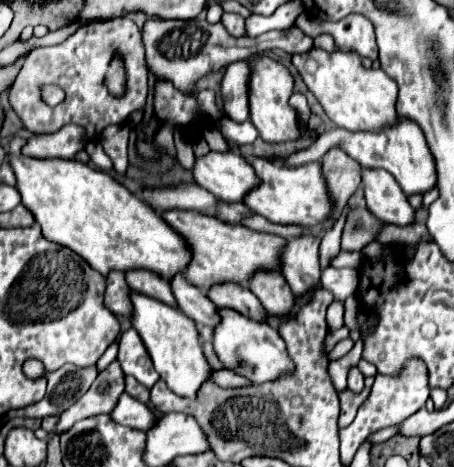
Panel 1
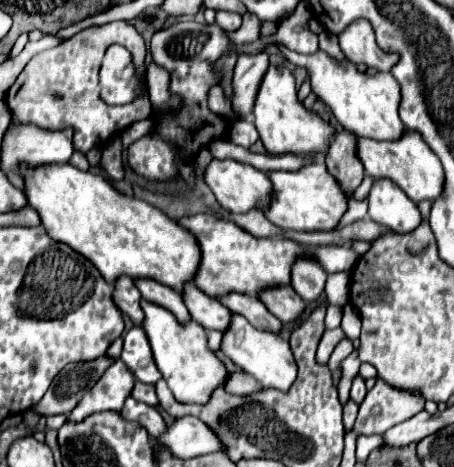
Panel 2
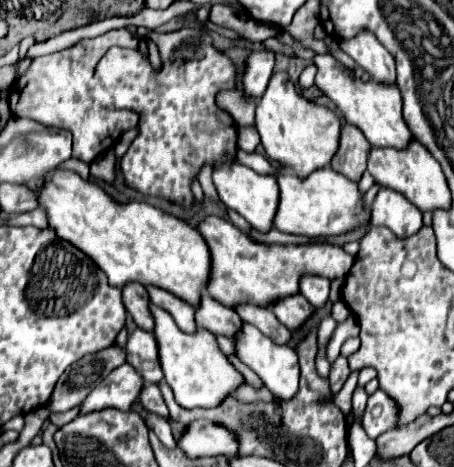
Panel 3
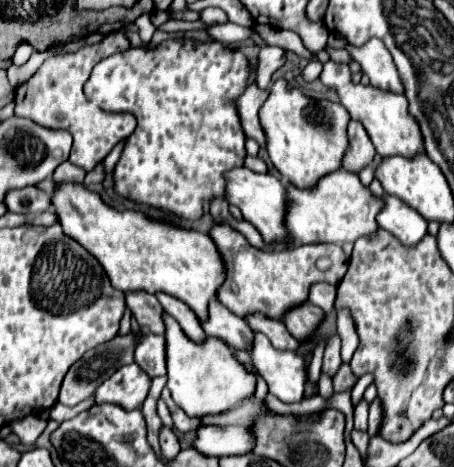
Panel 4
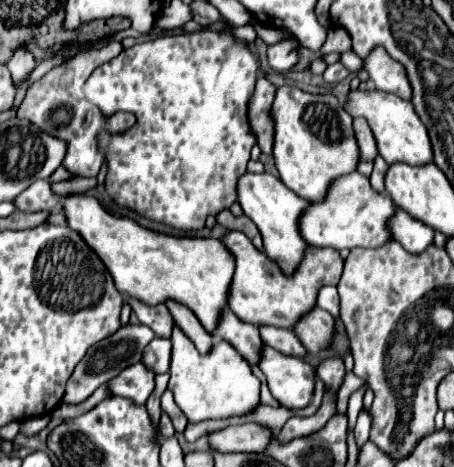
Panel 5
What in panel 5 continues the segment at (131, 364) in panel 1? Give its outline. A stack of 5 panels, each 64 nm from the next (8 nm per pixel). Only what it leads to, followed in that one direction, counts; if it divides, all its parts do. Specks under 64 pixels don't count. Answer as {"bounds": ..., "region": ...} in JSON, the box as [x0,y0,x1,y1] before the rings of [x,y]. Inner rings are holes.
{"bounds":[142,338,172,374],"region":[[[154,338],[148,344],[148,348],[144,348],[142,364],[154,374],[164,374],[170,370],[170,356],[172,356],[172,342],[166,338]]]}

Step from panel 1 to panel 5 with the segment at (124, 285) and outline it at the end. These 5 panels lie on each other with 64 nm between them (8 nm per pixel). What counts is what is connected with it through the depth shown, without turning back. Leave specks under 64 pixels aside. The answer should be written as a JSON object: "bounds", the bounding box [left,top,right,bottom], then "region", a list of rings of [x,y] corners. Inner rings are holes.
{"bounds":[128,298,176,338],"region":[[[130,298],[128,302],[130,302],[132,310],[136,312],[140,324],[146,324],[148,328],[152,328],[154,334],[160,338],[172,336],[172,328],[176,322],[164,304],[158,304],[158,308],[148,308],[146,304],[140,304],[140,300]]]}

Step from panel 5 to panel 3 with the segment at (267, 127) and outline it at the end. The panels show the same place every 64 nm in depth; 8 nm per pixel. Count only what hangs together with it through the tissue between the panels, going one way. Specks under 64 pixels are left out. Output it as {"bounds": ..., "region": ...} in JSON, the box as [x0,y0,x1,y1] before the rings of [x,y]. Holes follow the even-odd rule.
{"bounds":[220,88,260,126],"region":[[[242,88],[236,92],[222,92],[220,98],[220,106],[230,112],[230,116],[236,120],[238,126],[254,126],[254,112],[256,112],[256,104],[260,98],[248,96]]]}

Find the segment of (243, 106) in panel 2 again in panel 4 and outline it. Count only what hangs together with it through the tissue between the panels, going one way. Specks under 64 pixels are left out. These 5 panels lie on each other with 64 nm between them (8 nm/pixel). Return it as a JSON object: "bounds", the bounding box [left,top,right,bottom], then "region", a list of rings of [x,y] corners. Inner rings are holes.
{"bounds":[256,46,286,88],"region":[[[266,46],[260,50],[260,66],[258,66],[258,74],[256,74],[256,82],[262,88],[268,88],[270,76],[282,68],[286,64],[286,50],[278,48],[278,46]]]}

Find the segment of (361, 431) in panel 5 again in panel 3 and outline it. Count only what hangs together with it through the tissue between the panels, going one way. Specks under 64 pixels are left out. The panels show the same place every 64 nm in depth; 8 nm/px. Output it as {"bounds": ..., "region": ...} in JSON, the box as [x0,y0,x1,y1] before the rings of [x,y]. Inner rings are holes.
{"bounds":[352,388,368,424],"region":[[[356,388],[356,390],[354,390],[354,398],[352,398],[352,406],[354,406],[354,422],[356,422],[356,424],[362,424],[366,400],[368,400],[368,394],[364,392],[364,388]]]}

